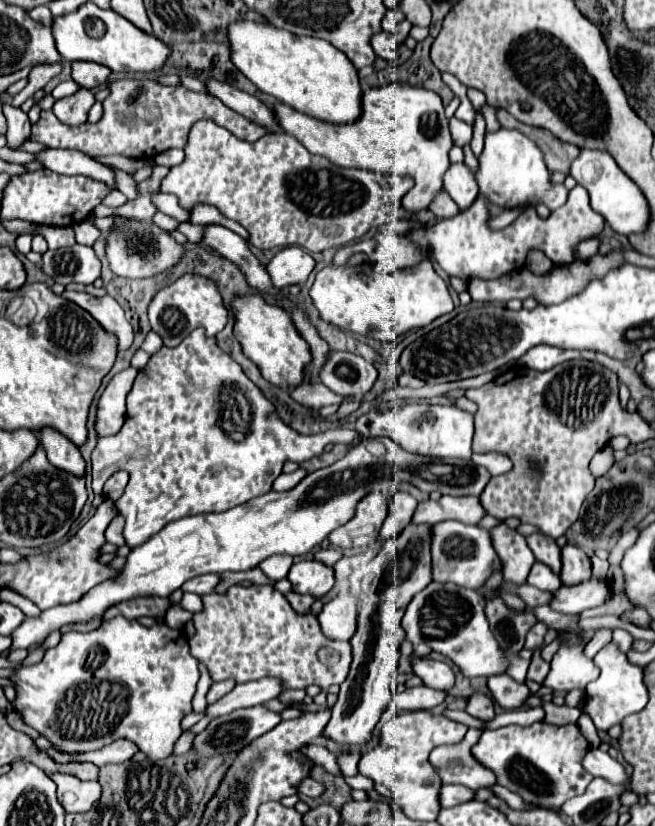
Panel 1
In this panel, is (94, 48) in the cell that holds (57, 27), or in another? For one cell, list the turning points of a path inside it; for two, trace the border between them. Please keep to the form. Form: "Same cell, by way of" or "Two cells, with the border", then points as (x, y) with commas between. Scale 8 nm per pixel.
Same cell, by way of (74, 45)

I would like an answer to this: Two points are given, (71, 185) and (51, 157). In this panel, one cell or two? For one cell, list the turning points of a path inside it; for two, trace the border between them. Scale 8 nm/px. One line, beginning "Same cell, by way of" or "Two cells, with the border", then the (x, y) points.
Two cells, with the border (44, 168), (63, 175), (84, 175), (87, 177), (92, 177), (94, 180), (99, 180), (100, 182), (106, 183), (107, 187), (110, 187), (112, 189)

